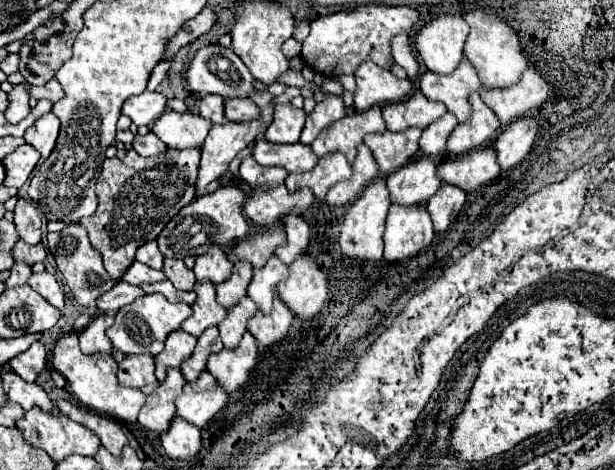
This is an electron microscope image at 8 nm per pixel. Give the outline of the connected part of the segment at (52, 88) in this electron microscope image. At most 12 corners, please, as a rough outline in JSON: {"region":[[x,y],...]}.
{"region":[[57,79],[45,87],[29,87],[29,97],[57,101],[63,89]]}

